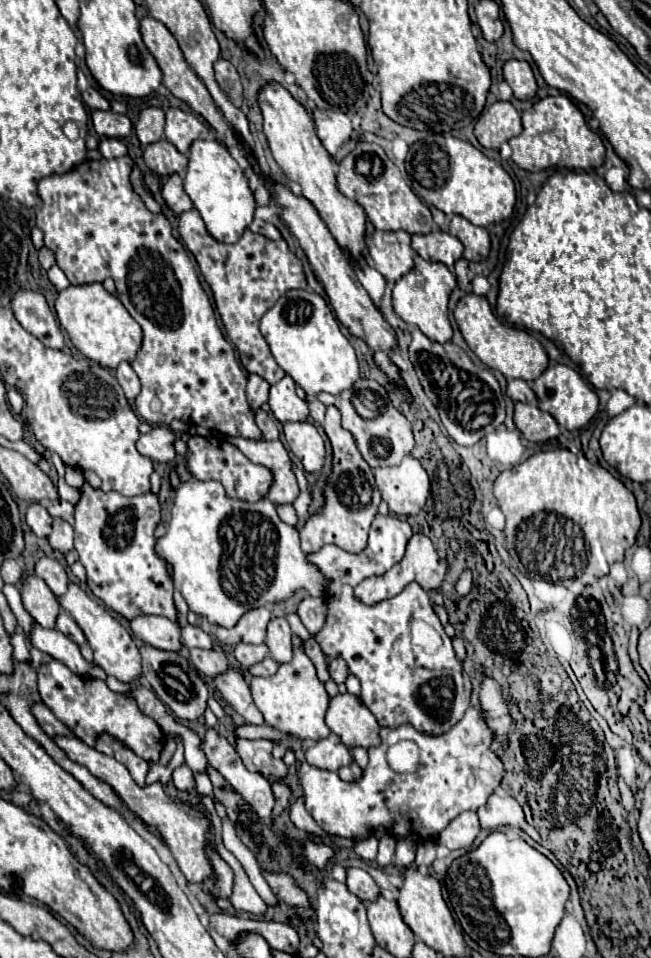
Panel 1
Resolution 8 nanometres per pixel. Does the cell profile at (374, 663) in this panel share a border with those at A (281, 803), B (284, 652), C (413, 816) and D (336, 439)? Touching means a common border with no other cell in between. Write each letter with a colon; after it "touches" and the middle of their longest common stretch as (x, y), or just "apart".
A: apart
B: apart
C: touches (425, 733)
D: touches (345, 549)

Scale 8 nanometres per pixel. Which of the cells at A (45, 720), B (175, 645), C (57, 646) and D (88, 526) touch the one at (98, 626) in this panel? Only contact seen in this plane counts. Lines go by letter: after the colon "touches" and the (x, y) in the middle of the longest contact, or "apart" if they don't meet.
A: apart
B: touches (134, 637)
C: touches (101, 667)
D: touches (101, 603)

